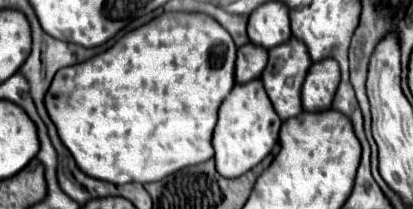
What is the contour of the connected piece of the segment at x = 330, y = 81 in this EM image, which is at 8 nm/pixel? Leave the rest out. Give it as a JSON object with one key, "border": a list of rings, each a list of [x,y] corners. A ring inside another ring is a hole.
{"border":[[[323,59],[311,65],[303,83],[301,101],[305,111],[329,109],[339,85],[339,65],[335,59]]]}

